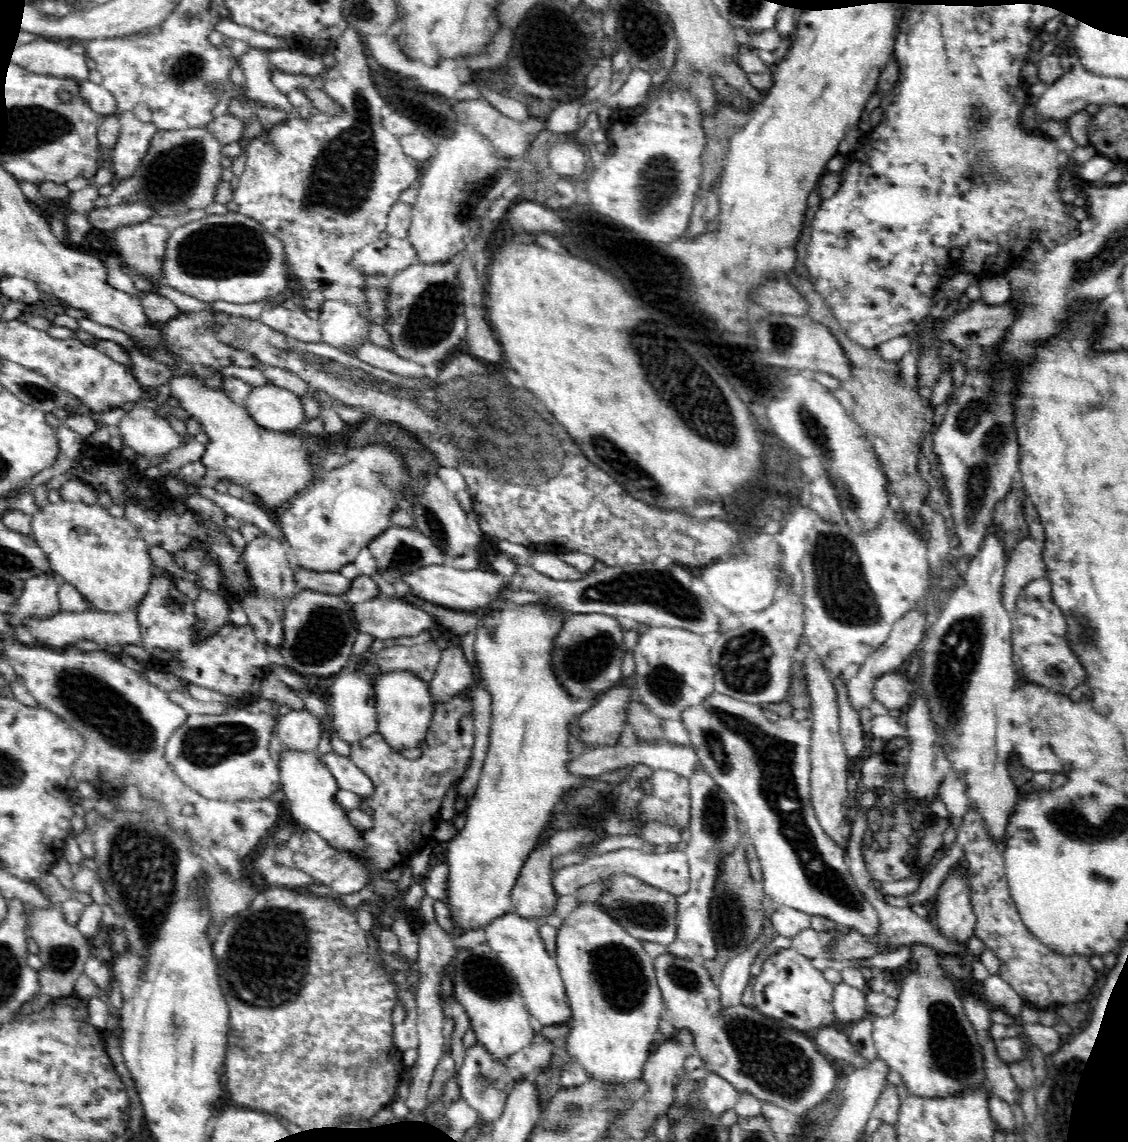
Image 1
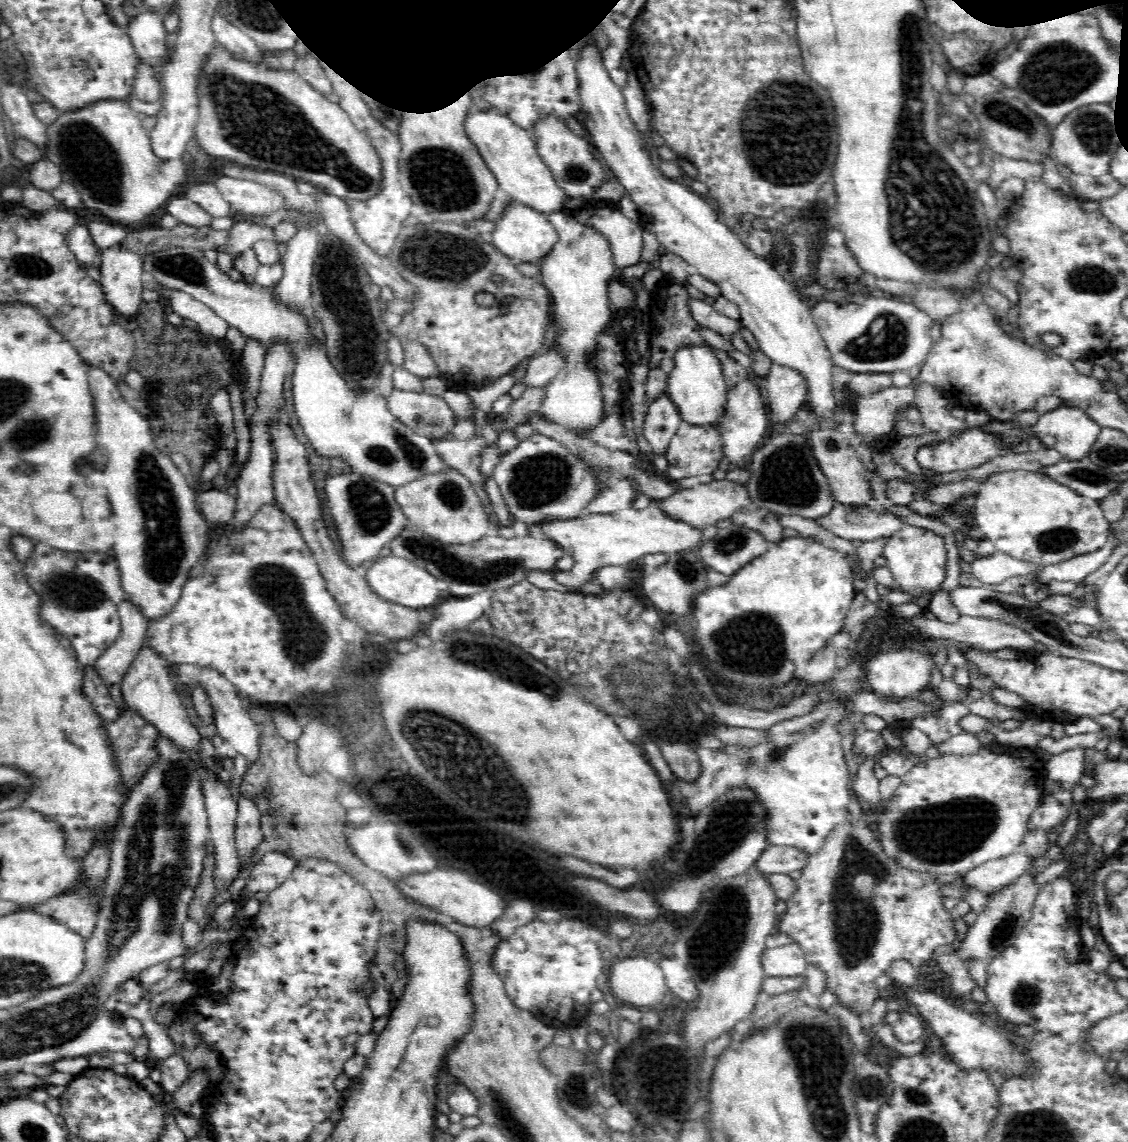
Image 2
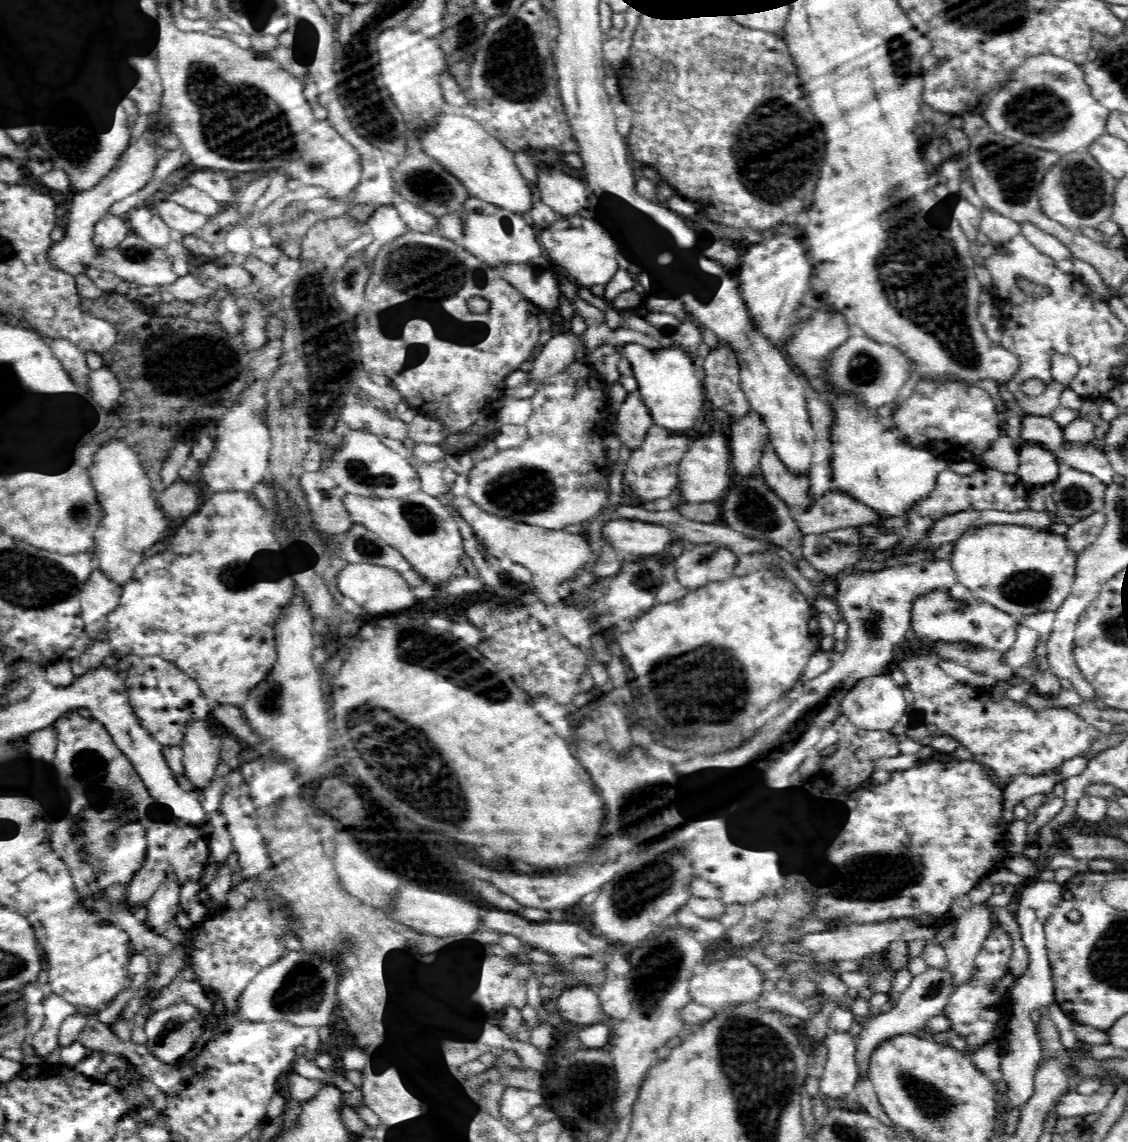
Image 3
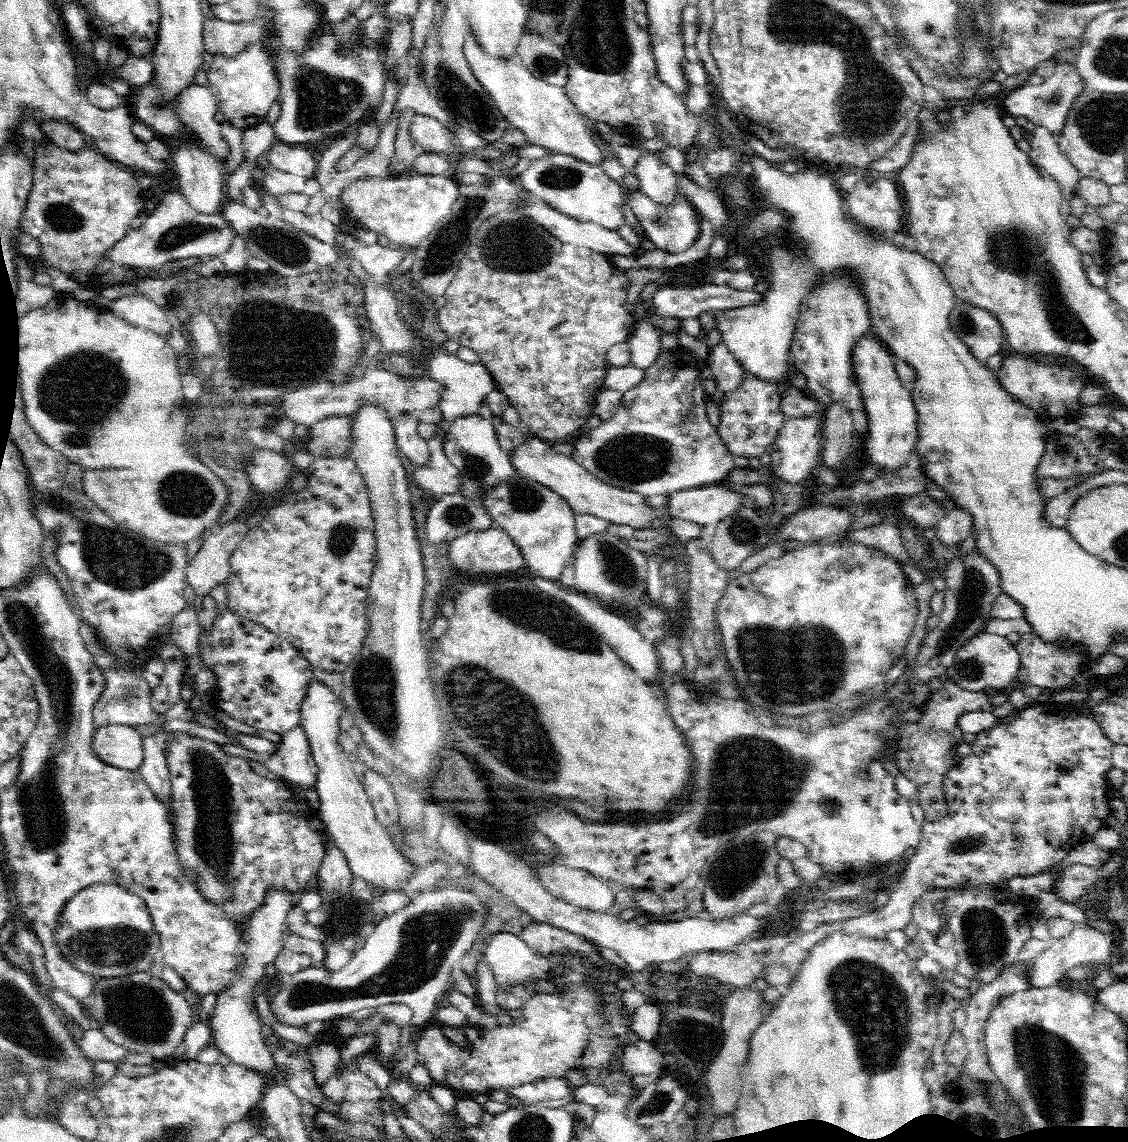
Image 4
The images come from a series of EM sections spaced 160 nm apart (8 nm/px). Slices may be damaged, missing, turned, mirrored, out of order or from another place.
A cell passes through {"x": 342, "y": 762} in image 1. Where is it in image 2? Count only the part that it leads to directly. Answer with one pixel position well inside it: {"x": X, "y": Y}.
{"x": 702, "y": 310}

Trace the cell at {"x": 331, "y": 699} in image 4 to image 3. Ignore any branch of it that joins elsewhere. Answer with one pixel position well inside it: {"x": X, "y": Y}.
{"x": 255, "y": 863}

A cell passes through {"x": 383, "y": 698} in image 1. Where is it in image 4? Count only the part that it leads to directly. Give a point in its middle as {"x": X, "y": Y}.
{"x": 982, "y": 447}

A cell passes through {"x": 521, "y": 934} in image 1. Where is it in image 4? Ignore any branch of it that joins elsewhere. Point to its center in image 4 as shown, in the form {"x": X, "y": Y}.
{"x": 543, "y": 112}

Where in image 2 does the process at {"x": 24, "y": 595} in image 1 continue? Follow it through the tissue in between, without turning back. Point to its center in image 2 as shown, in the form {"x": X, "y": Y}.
{"x": 1068, "y": 430}

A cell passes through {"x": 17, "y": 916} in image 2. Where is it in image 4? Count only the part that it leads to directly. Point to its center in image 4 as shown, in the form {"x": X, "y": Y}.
{"x": 103, "y": 930}

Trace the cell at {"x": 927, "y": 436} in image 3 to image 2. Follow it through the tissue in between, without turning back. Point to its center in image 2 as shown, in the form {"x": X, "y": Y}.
{"x": 976, "y": 359}

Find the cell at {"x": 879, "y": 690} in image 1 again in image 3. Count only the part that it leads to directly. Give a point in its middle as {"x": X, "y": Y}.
{"x": 180, "y": 501}

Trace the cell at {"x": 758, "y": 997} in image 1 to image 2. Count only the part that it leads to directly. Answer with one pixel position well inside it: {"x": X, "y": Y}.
{"x": 245, "y": 196}

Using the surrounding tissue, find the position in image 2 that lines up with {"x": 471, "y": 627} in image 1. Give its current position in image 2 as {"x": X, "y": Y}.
{"x": 645, "y": 499}

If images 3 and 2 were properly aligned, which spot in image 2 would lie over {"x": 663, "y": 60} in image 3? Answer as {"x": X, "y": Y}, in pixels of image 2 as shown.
{"x": 674, "y": 37}

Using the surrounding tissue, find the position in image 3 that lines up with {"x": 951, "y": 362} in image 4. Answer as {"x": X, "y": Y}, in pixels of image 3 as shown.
{"x": 856, "y": 404}

